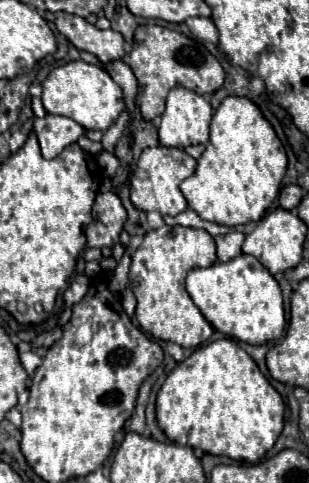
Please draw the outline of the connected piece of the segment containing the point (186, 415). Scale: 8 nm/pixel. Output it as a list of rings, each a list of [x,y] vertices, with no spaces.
[[[222,338],[200,346],[190,358],[180,362],[162,384],[158,398],[156,398],[156,418],[162,432],[168,440],[190,446],[202,448],[214,456],[228,456],[238,462],[260,462],[266,452],[278,440],[282,426],[284,426],[284,402],[282,396],[270,386],[264,374],[258,370],[256,362],[230,338]]]

